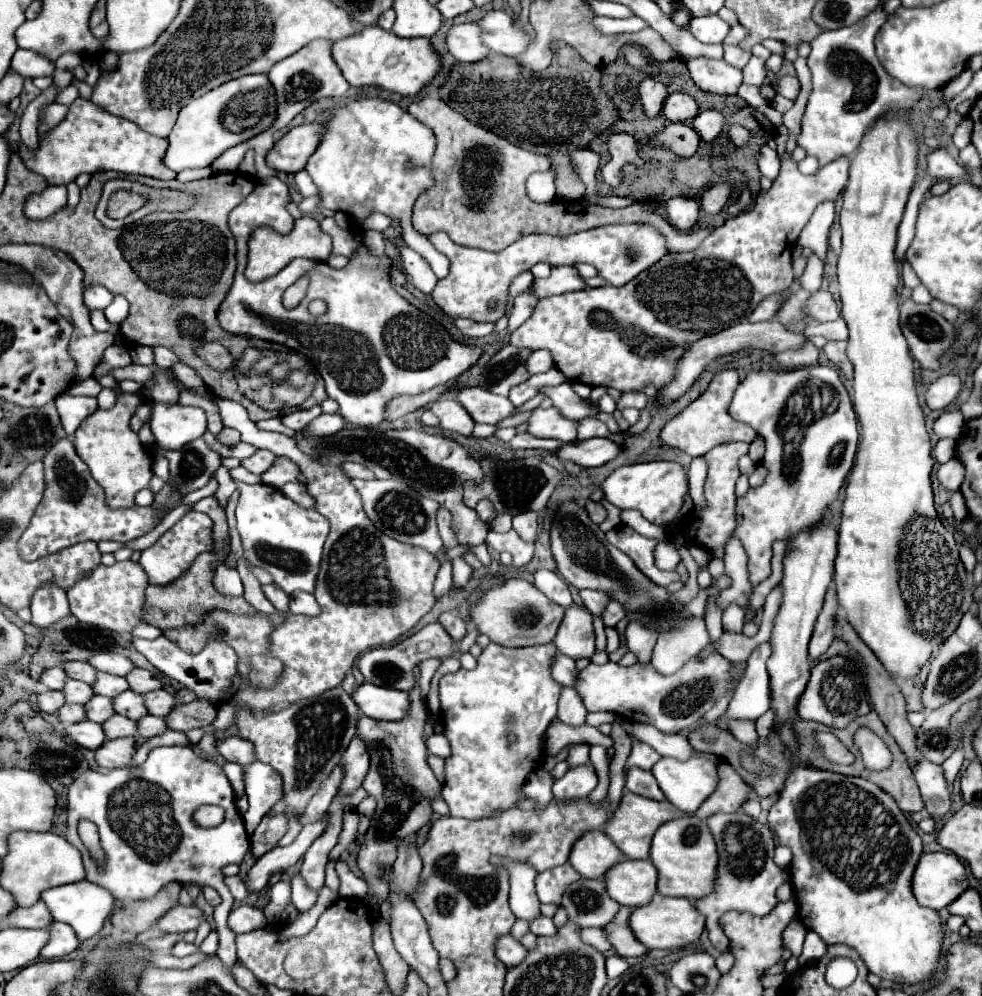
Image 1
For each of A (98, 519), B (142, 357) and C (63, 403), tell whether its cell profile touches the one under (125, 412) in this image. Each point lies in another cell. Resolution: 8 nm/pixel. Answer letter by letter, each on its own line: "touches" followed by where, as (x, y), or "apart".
A: touches (96, 481)
B: apart
C: touches (83, 420)

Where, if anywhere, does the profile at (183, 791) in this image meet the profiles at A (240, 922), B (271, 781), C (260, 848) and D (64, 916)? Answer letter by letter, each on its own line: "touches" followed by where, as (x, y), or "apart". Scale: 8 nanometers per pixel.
A: touches (228, 925)
B: touches (244, 825)
C: touches (249, 842)
D: touches (101, 886)

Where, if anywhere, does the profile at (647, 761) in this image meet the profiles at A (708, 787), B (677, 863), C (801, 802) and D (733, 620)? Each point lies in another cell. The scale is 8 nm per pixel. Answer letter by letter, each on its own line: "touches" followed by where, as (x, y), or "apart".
A: touches (655, 763)
B: apart
C: apart
D: apart

